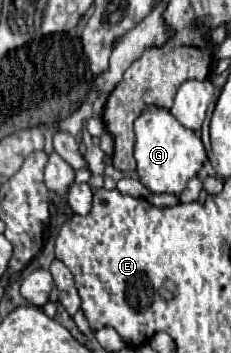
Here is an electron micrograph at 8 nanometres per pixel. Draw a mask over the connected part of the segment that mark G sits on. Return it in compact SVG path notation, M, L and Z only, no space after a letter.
M150 108L142 112L134 124L134 132L136 132L134 156L138 162L140 182L154 194L170 192L178 196L186 188L188 180L200 172L206 160L206 150L202 146L200 136L184 128L168 110L162 108Z

